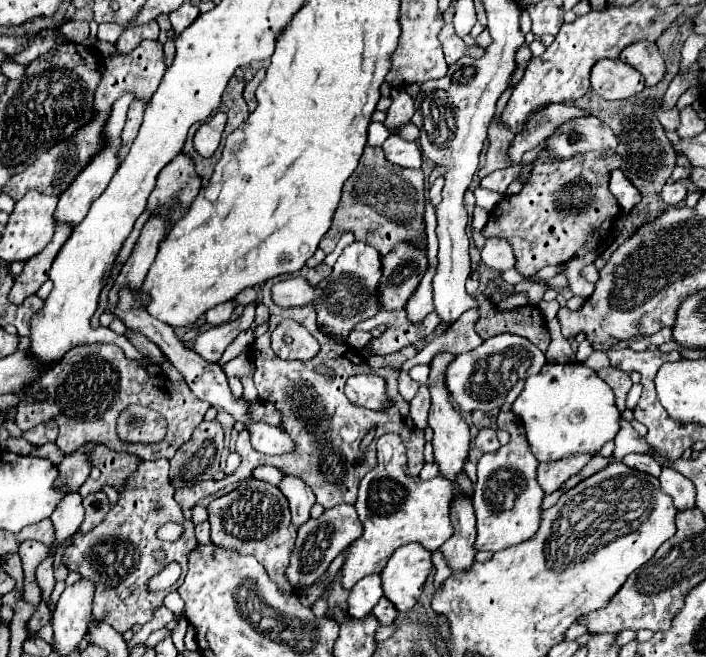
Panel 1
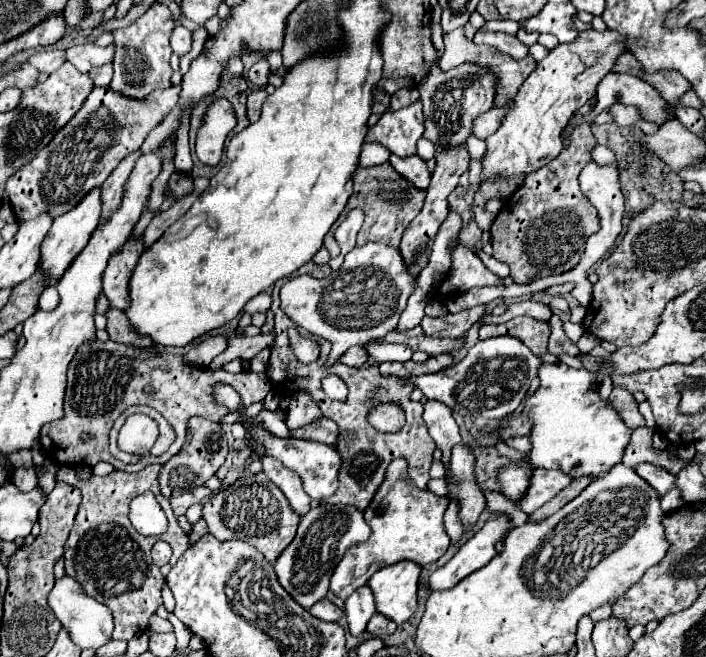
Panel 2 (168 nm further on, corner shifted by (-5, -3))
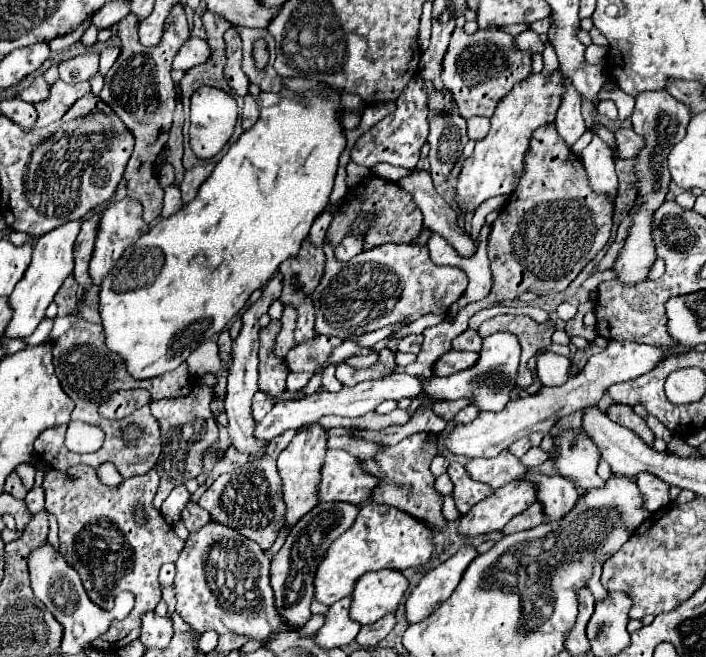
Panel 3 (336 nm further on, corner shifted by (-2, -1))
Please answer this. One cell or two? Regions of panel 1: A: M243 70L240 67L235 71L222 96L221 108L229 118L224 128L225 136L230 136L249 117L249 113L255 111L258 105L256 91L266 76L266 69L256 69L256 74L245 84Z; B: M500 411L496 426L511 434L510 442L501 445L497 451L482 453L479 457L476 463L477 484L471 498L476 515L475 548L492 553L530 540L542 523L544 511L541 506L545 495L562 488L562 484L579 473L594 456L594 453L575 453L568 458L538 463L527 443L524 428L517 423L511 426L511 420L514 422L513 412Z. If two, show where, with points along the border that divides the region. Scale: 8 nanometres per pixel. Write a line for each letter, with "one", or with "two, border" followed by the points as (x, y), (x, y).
A: two, border (246, 84), (242, 95), (250, 111)
B: two, border (538, 463), (536, 479), (546, 493)

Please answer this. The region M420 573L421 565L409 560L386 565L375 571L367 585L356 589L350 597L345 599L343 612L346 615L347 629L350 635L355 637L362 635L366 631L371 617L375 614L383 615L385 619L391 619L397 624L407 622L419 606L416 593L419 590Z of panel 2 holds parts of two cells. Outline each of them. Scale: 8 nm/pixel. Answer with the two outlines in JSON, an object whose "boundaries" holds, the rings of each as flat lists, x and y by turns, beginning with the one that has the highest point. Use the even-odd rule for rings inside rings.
{"boundaries":[[[409,560,375,571,367,584,372,589,376,614,397,624,407,622,419,606,416,593,420,573,421,565]],[[368,584,356,589,350,597,345,599,343,612,346,615,350,635,355,637,362,635,366,631,371,617,376,614,372,589,368,587]]]}

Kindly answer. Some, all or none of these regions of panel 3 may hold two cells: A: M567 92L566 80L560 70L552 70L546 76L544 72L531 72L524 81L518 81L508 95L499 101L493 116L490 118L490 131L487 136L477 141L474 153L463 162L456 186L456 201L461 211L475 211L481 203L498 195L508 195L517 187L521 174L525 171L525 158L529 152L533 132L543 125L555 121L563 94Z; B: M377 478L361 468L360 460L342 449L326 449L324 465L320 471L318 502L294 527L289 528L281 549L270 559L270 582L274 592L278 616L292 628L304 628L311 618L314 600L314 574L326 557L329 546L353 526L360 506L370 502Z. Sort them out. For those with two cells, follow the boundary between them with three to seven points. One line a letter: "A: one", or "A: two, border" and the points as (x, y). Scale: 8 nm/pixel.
A: one
B: two, border (318, 502), (343, 500), (359, 506)

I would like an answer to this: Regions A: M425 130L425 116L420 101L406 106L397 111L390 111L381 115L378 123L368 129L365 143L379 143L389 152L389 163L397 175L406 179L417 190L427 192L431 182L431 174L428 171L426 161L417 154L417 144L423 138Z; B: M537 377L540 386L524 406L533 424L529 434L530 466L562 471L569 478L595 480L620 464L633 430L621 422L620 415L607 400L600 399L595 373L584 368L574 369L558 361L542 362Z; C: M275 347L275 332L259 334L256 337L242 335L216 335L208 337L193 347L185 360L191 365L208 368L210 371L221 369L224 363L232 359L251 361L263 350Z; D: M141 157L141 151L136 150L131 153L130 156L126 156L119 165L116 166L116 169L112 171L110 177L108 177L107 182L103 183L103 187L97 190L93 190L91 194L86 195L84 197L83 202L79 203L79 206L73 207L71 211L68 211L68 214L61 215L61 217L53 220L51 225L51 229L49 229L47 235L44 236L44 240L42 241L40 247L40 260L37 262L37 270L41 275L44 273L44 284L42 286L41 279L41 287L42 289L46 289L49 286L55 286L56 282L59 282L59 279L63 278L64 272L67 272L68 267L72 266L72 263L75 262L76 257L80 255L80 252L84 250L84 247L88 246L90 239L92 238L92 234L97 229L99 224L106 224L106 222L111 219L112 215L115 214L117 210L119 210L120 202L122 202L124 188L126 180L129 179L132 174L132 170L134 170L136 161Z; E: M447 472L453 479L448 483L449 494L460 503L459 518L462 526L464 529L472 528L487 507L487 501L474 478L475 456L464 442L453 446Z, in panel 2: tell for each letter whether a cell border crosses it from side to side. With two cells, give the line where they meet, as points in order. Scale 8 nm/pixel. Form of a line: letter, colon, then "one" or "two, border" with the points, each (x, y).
A: two, border (389, 154), (392, 153), (398, 157), (409, 157), (414, 153), (416, 154)
B: one
C: two, border (226, 337), (225, 347), (209, 363), (208, 367)
D: two, border (100, 189), (101, 209), (98, 219), (99, 223)
E: one

